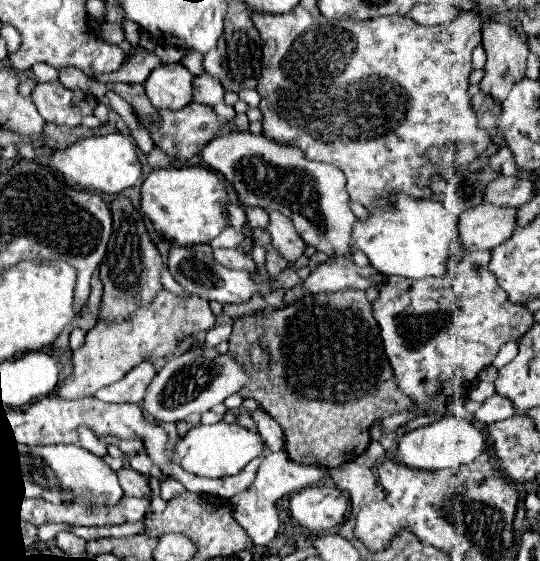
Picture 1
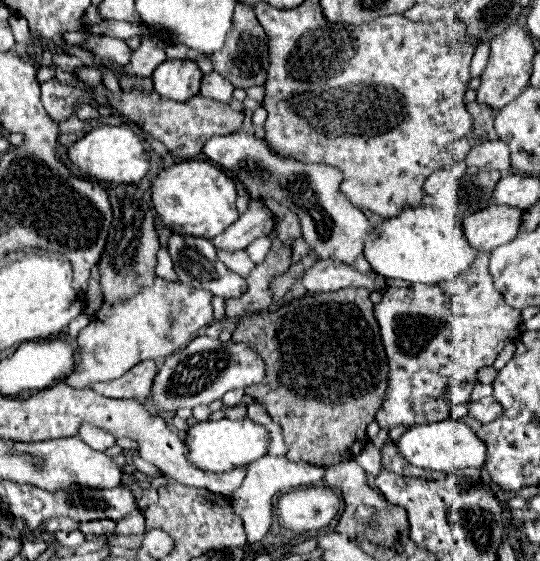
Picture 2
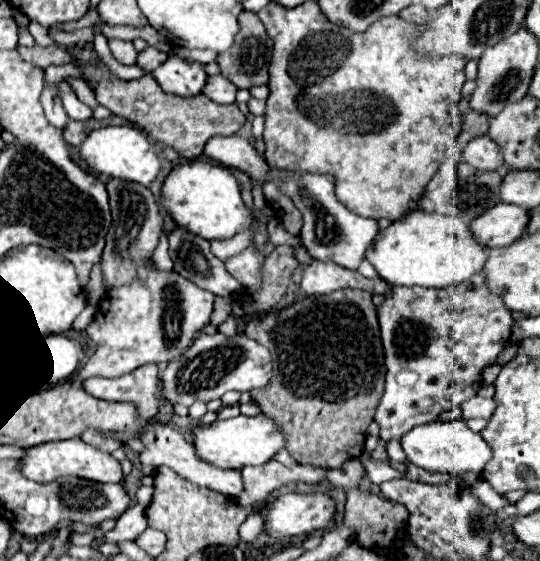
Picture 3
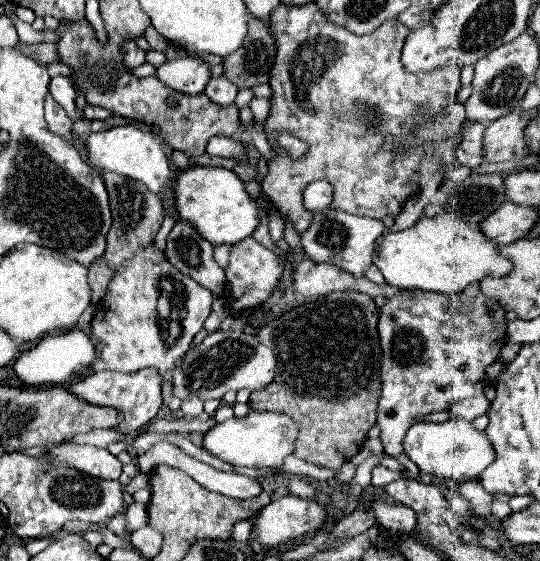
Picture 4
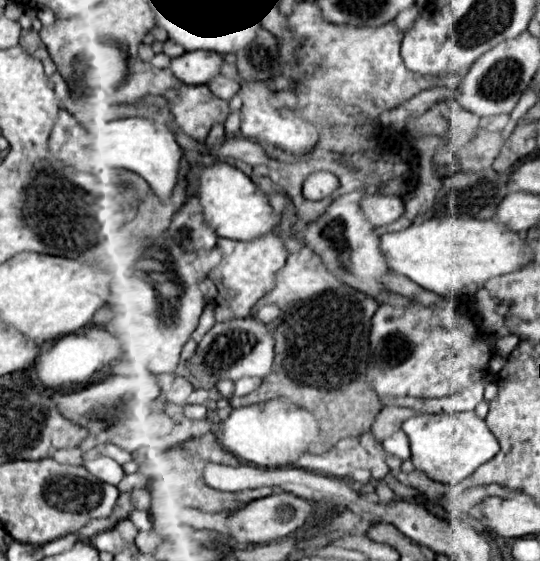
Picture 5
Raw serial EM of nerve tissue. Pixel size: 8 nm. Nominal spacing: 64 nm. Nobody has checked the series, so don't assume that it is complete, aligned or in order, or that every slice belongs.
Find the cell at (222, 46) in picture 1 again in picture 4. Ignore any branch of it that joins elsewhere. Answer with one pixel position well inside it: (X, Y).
(252, 66)

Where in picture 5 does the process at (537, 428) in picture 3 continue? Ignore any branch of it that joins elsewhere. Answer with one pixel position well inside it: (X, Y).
(530, 417)

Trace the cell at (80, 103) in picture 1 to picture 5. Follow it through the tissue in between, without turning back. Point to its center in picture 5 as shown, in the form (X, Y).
(68, 144)

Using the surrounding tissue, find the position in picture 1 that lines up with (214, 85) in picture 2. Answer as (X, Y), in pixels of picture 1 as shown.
(211, 90)

